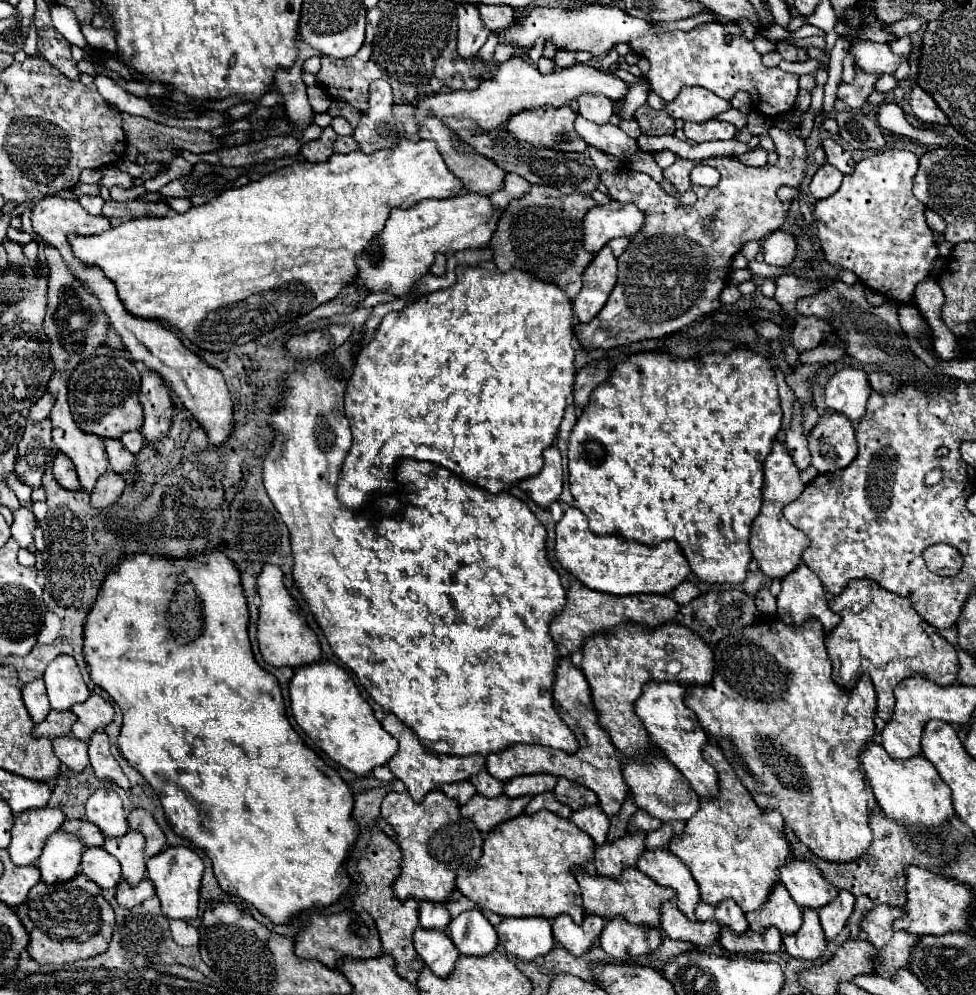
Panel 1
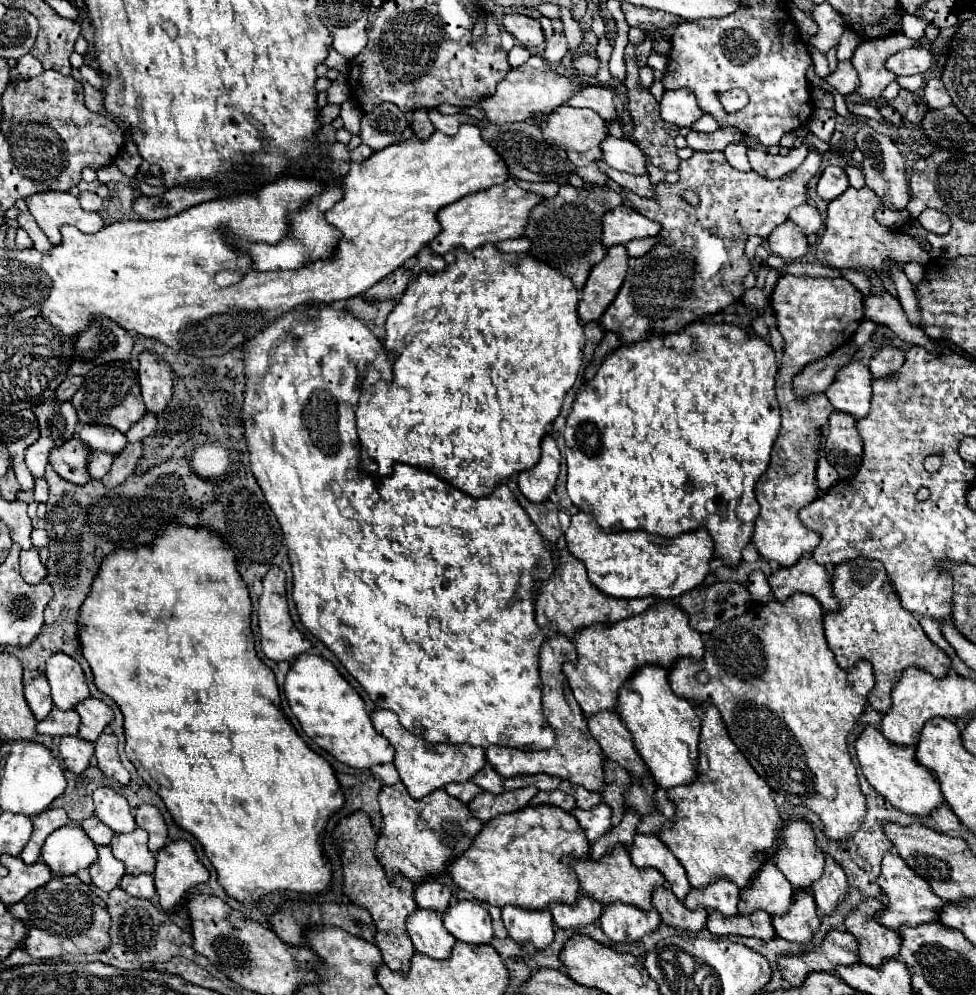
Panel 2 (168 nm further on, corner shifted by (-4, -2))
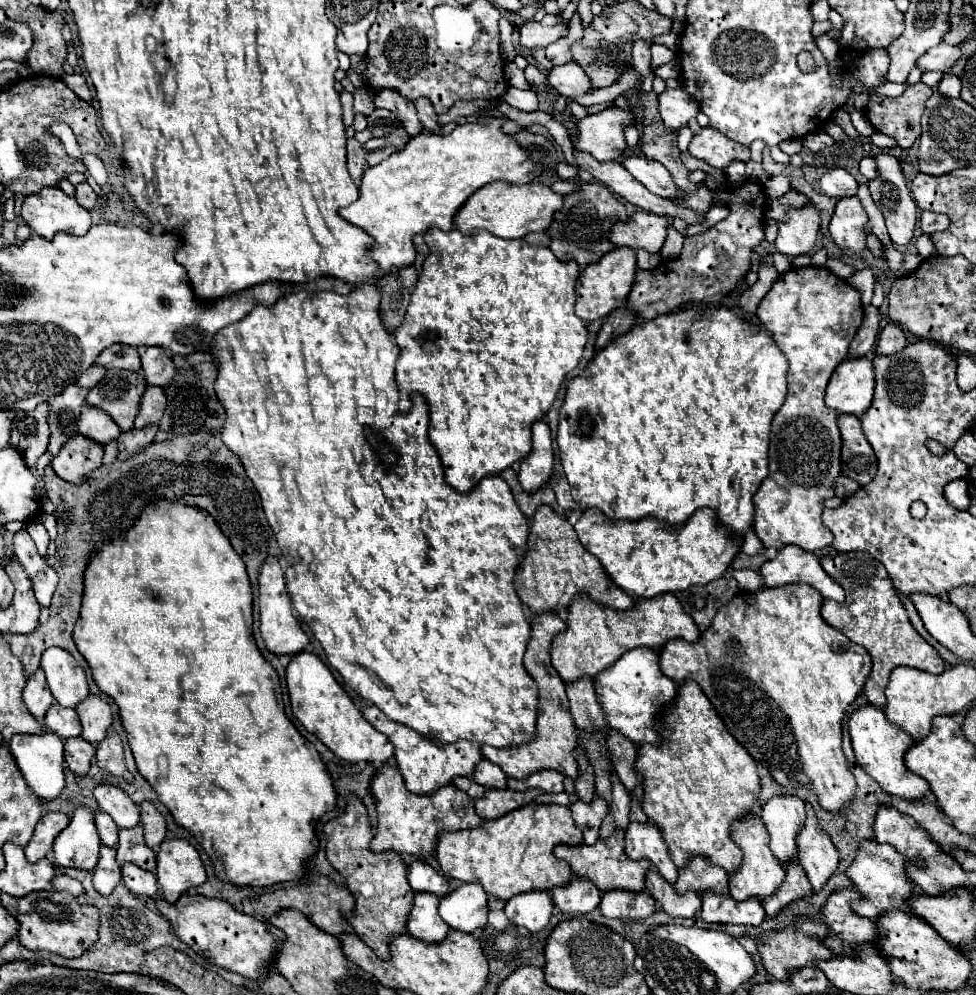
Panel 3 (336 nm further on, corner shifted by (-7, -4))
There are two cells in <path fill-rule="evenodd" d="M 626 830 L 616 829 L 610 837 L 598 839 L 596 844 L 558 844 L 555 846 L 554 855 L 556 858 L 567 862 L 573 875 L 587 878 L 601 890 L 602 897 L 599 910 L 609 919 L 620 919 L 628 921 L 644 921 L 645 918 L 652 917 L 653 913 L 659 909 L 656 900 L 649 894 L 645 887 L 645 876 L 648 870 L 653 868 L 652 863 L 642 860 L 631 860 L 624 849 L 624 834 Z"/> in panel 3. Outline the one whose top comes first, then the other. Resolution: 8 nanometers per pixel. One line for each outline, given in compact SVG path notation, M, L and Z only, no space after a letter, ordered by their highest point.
M616 829L610 837L598 839L596 844L577 844L577 846L568 846L568 844L558 844L555 846L554 855L556 858L567 862L573 875L587 878L597 886L602 893L608 893L611 890L620 889L622 892L642 893L645 887L645 876L648 870L653 868L652 863L642 860L631 860L624 849L624 834L626 830Z
M620 889L602 893L599 910L609 919L644 921L659 909L656 900L644 889L642 893L622 892Z

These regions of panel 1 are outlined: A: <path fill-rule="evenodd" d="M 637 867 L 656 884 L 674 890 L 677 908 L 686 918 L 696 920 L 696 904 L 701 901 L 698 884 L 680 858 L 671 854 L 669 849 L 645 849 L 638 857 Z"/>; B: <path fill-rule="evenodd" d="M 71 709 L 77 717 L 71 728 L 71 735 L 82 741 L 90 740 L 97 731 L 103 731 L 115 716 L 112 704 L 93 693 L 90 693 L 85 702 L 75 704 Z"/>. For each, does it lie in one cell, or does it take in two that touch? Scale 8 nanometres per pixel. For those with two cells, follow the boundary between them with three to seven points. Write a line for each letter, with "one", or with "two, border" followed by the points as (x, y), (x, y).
A: one
B: one

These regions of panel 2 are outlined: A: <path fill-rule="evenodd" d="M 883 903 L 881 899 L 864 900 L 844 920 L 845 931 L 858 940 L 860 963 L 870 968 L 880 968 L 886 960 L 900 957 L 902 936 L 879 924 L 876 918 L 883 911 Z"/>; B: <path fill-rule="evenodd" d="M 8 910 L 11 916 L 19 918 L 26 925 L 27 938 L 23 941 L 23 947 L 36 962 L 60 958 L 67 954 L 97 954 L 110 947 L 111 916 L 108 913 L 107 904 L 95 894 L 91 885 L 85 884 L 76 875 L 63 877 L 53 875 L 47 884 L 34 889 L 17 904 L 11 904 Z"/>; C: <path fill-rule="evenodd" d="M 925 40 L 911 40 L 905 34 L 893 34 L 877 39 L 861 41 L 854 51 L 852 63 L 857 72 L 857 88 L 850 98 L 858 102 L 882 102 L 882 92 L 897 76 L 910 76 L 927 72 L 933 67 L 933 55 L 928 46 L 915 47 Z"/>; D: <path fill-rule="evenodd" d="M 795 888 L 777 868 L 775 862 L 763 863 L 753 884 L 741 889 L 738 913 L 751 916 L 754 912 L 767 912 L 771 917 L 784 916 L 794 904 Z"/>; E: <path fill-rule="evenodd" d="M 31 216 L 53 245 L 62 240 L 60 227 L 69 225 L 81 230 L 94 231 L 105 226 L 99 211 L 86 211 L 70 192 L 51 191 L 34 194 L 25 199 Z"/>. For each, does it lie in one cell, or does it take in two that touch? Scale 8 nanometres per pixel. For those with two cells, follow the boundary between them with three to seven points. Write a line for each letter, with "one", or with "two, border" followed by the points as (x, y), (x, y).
A: one
B: one
C: two, border (914, 47), (906, 47), (896, 51), (885, 60), (885, 66), (897, 75)
D: one
E: one

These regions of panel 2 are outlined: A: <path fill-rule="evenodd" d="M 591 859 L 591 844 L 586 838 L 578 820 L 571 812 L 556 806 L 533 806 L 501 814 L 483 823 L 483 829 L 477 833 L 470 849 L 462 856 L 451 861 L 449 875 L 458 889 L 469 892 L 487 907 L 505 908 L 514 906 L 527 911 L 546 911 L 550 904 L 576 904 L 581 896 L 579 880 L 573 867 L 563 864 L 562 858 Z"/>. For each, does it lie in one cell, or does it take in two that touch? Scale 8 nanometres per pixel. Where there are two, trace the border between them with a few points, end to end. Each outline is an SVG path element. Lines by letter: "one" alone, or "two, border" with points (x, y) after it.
A: one

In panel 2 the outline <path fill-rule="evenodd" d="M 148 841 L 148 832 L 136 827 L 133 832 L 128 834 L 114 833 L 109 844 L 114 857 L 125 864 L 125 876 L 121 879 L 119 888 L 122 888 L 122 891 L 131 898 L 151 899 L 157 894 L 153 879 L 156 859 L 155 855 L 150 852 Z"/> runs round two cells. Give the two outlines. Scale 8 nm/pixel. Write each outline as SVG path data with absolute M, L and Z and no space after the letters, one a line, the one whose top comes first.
M137 828L128 834L114 833L110 841L110 849L117 860L125 864L125 874L140 876L153 875L155 855L150 852L148 832Z
M125 874L121 879L119 888L122 888L122 891L126 892L131 898L151 899L157 894L153 875L150 874L140 876Z

